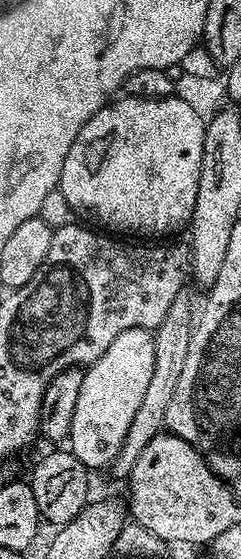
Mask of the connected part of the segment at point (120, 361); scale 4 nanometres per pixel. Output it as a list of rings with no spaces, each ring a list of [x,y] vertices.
[[[128,329],[123,335],[115,335],[111,347],[99,355],[99,359],[84,370],[83,387],[79,387],[79,399],[75,402],[75,415],[71,419],[68,448],[84,463],[85,468],[96,471],[112,466],[113,460],[123,447],[127,427],[135,419],[135,411],[147,391],[147,382],[151,380],[151,370],[155,368],[155,343],[152,332],[148,329]]]

